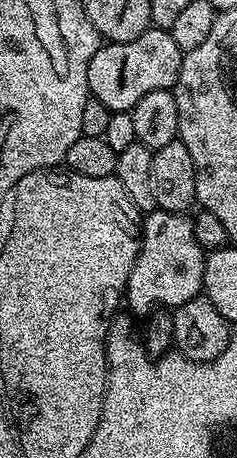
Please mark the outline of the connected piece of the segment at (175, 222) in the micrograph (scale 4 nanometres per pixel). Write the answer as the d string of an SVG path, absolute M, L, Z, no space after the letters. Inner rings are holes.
M154 209L144 216L139 227L139 246L133 272L124 298L133 311L148 312L153 308L176 309L202 294L203 265L207 252L195 241L193 220L179 211Z

